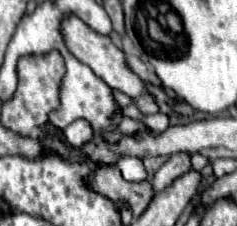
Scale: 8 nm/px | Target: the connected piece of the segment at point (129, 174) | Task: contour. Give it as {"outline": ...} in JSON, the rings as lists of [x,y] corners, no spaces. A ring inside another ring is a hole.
{"outline":[[[123,156],[117,160],[115,164],[119,168],[119,172],[123,174],[125,180],[129,182],[143,182],[147,178],[145,174],[145,168],[143,168],[143,162],[139,158],[131,158],[131,156]]]}

